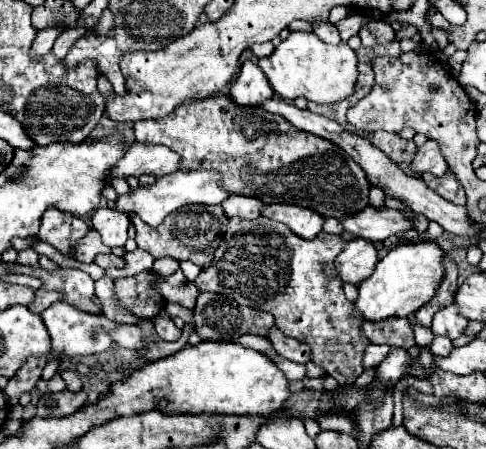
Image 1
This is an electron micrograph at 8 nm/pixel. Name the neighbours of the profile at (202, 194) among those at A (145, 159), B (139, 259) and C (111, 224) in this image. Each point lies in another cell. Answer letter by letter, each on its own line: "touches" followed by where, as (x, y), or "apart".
A: touches (167, 173)
B: apart
C: touches (121, 212)

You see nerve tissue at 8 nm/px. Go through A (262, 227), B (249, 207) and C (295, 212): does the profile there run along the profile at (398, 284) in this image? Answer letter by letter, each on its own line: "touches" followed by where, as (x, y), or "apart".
A: touches (359, 311)
B: apart
C: apart

